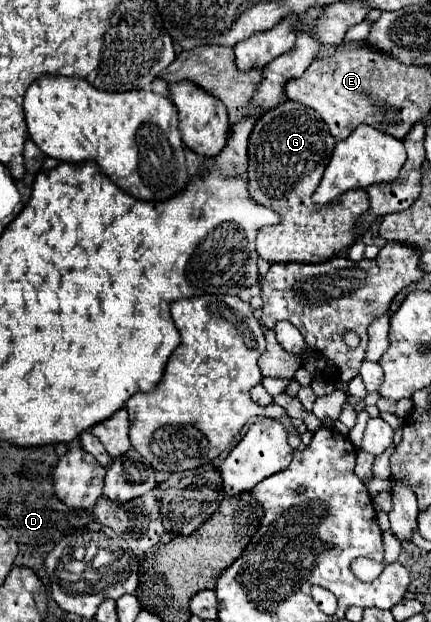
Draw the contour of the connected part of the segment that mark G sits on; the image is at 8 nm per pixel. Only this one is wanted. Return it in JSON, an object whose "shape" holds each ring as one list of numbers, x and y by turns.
{"shape":[[283,101,269,113,257,119,253,133,249,135,249,189,255,201,269,205,281,215,279,225,271,225,257,235,257,253,261,259,271,263,323,263,337,251,353,245,353,223,361,213,369,209,369,197,363,189,343,193,333,205,315,205,311,195,321,181,325,163,335,147,335,137,329,133,325,123,311,117,305,105,297,101]]}

